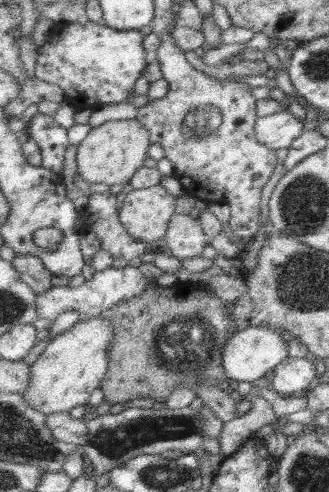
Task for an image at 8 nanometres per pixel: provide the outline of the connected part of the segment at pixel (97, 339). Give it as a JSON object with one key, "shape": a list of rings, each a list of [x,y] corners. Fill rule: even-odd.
{"shape":[[[88,316],[72,328],[58,334],[37,362],[31,365],[31,388],[25,398],[30,405],[46,414],[72,411],[81,405],[89,405],[92,393],[102,387],[102,381],[111,369],[111,347],[115,339],[115,327],[109,317]]]}

